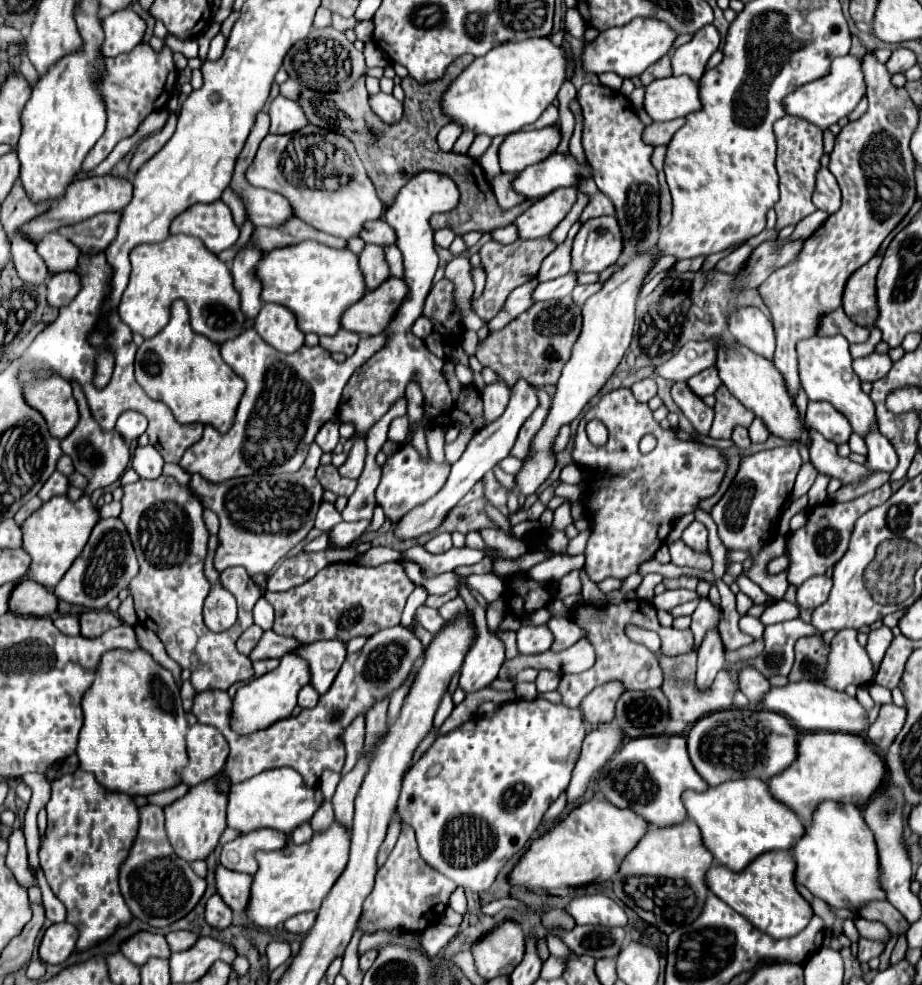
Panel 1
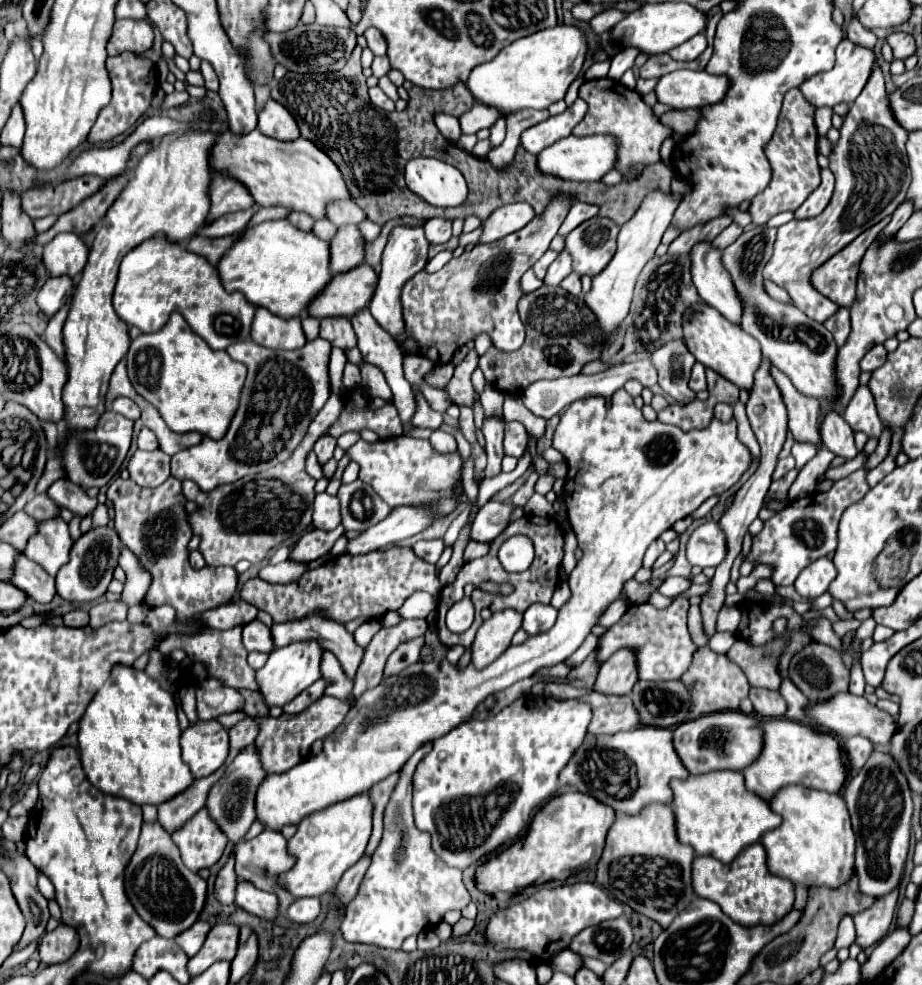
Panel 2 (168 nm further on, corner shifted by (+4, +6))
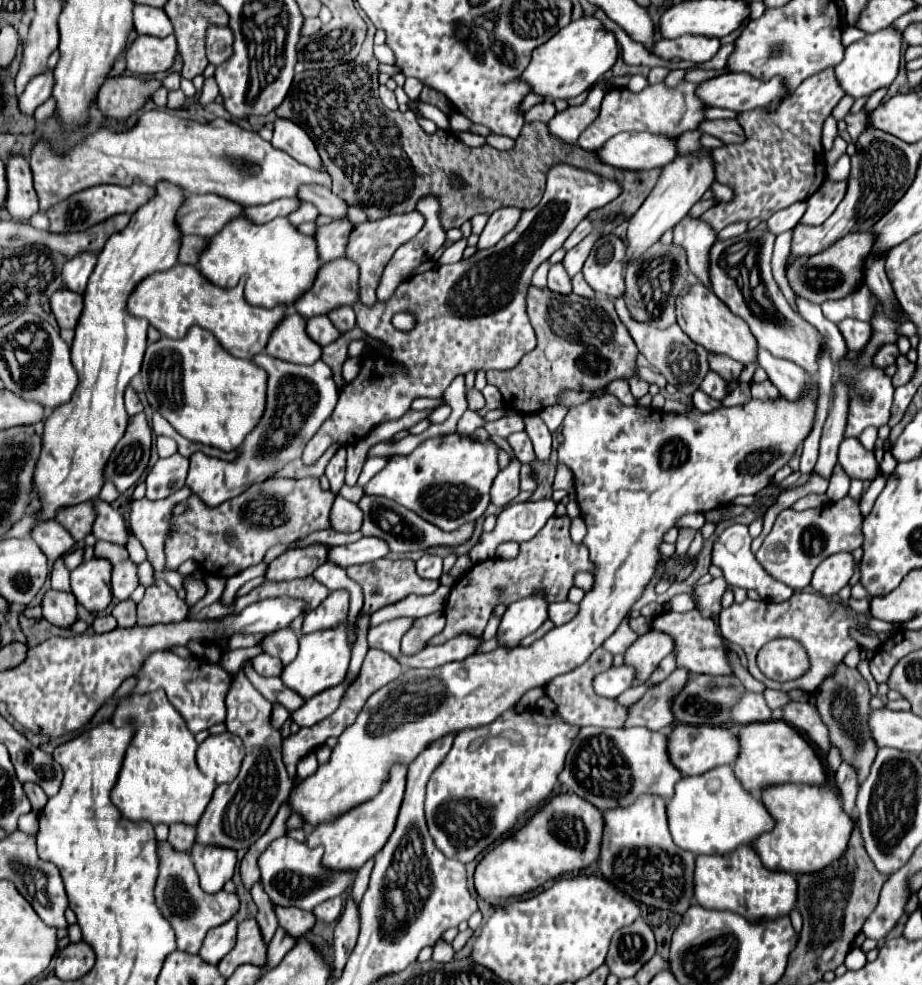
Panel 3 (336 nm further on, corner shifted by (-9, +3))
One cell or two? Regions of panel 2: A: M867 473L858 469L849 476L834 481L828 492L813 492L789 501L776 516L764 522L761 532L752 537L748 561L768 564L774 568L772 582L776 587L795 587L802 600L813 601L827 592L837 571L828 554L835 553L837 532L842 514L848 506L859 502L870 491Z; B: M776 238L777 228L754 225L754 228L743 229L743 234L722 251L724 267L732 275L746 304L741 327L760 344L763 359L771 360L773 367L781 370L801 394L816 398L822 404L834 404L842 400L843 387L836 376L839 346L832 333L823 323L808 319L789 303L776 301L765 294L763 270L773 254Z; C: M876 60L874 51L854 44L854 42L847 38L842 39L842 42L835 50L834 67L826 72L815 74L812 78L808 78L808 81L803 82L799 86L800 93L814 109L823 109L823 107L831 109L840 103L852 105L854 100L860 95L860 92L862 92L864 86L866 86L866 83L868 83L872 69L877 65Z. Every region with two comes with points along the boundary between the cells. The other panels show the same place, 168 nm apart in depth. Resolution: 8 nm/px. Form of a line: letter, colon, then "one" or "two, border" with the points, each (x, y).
A: two, border (827, 557), (818, 557), (812, 561), (795, 578), (792, 585)
B: one
C: one

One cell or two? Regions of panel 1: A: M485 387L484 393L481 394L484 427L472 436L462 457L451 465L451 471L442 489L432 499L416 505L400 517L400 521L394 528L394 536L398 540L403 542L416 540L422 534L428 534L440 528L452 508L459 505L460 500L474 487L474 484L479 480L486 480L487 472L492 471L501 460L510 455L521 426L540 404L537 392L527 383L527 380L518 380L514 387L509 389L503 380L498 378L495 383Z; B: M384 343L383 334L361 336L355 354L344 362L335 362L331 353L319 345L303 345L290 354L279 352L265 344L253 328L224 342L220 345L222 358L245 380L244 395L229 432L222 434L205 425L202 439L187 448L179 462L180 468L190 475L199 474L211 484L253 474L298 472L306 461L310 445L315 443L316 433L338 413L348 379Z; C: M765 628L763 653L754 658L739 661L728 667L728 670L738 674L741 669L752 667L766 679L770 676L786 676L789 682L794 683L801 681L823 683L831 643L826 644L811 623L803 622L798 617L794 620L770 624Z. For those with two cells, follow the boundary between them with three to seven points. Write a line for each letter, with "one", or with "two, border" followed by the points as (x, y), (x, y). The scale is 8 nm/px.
A: two, border (511, 389), (508, 403), (503, 413), (484, 427)
B: one
C: two, border (817, 634), (801, 637), (795, 643), (793, 660), (787, 676)

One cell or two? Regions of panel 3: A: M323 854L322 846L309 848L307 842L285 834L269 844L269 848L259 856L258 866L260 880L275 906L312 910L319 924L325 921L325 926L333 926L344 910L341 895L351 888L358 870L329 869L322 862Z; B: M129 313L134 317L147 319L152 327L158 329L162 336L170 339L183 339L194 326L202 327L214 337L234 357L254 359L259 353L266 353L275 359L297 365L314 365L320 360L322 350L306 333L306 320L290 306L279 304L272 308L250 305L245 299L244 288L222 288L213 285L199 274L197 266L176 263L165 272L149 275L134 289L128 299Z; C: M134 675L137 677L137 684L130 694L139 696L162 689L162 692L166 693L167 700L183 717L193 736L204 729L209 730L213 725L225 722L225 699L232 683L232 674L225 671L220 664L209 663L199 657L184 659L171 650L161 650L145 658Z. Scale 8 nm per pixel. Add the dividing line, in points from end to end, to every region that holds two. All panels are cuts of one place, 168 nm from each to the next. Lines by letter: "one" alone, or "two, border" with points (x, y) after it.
A: two, border (340, 896), (329, 898), (311, 909)
B: two, border (290, 308), (270, 334), (264, 351)
C: one

